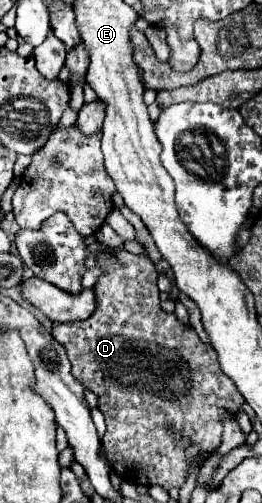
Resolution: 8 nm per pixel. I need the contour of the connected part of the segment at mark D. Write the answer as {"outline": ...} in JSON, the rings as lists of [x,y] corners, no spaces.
{"outline":[[[115,249],[115,255],[97,253],[97,265],[101,265],[103,275],[95,285],[95,313],[87,321],[55,323],[51,335],[65,347],[73,365],[71,373],[99,399],[99,409],[107,423],[101,451],[111,469],[123,481],[135,485],[181,487],[191,459],[185,457],[185,449],[177,447],[177,441],[189,437],[193,445],[201,447],[201,455],[217,449],[221,445],[223,421],[233,417],[233,411],[239,411],[245,401],[239,397],[235,385],[231,385],[231,379],[219,369],[215,349],[201,343],[193,327],[185,327],[173,313],[165,313],[159,307],[157,273],[149,257]]]}

